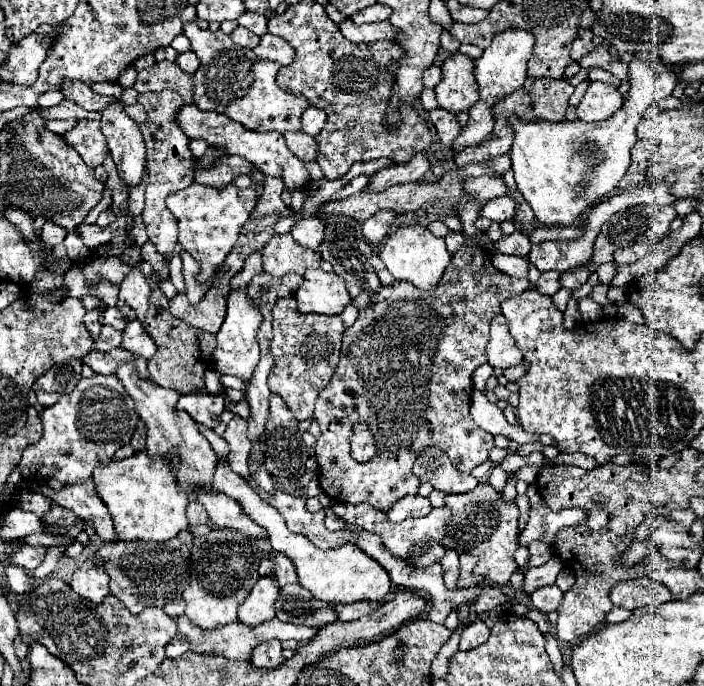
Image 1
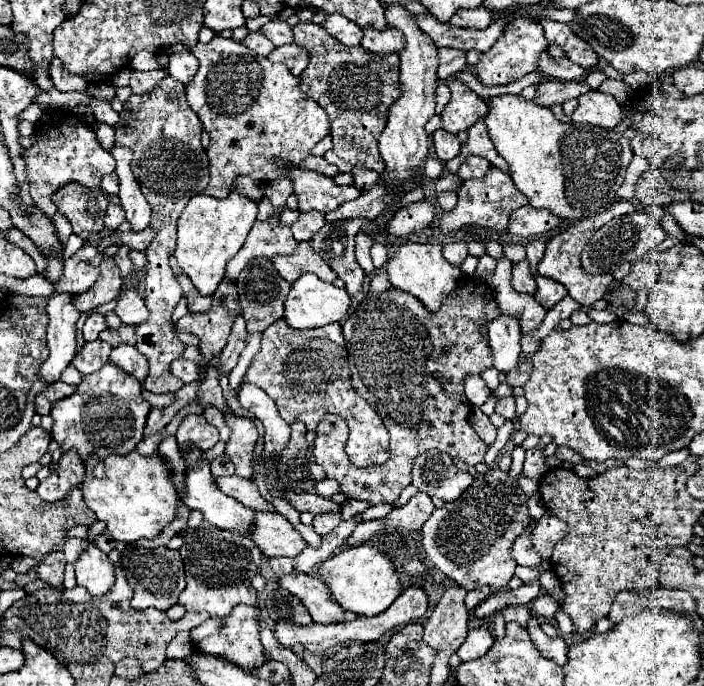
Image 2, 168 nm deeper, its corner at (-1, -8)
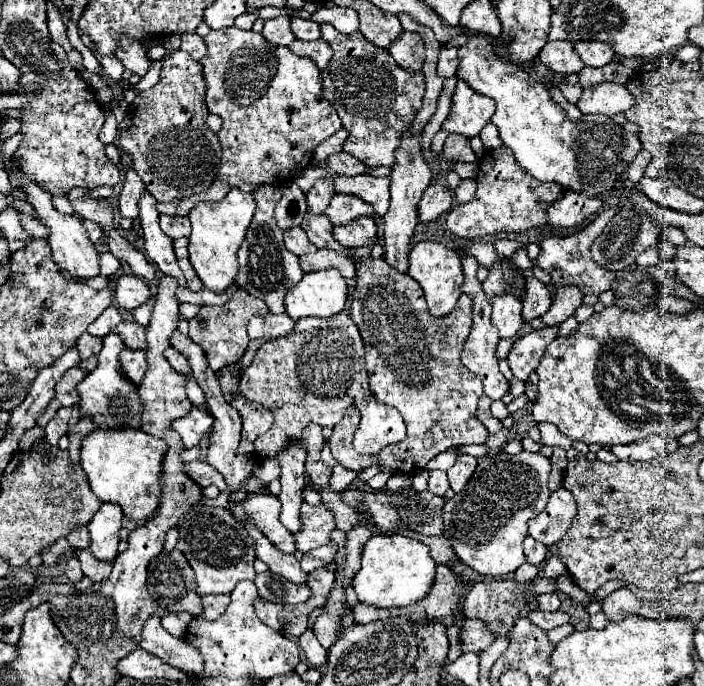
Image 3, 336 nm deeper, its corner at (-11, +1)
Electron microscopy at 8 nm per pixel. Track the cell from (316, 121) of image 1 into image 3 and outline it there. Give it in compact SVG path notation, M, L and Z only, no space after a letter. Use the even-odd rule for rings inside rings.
M341 128L339 132L335 132L333 136L329 136L321 146L317 146L315 150L315 160L325 160L329 154L335 154L335 152L341 152L341 146L347 138L347 130Z

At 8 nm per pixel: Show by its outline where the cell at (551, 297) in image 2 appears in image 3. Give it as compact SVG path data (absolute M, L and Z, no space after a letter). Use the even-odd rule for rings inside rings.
M557 286L553 290L555 290L553 292L553 304L541 316L541 320L547 326L565 322L569 316L573 316L573 312L577 310L577 306L581 306L581 300L583 300L583 294L577 286Z

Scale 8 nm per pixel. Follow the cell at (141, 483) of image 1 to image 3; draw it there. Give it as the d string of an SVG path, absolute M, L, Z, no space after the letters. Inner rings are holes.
M95 428L81 448L81 466L89 478L91 490L103 502L113 502L123 508L125 518L135 524L149 522L161 500L161 468L167 454L167 444L143 430L103 430Z

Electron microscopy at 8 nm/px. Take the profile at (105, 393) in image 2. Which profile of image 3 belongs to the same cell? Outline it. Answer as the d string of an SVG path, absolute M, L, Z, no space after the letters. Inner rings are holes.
M107 334L103 338L103 350L99 352L99 364L93 372L89 372L83 382L77 386L79 394L79 414L81 418L97 418L97 428L141 428L141 416L143 416L143 404L137 392L137 384L133 384L123 372L119 354L125 348L123 340L117 334Z

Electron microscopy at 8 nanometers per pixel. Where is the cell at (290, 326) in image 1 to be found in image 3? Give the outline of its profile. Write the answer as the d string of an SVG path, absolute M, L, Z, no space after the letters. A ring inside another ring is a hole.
M339 312L339 314L329 316L329 318L299 318L299 320L295 320L295 328L293 328L291 334L285 334L277 340L263 344L255 352L253 362L239 376L241 396L247 402L255 402L255 404L269 408L275 416L273 426L255 440L257 450L255 450L253 456L257 460L261 460L261 456L267 460L279 448L283 448L283 444L287 440L291 440L291 438L301 440L301 432L309 422L315 422L315 424L321 424L321 426L337 424L343 418L343 414L349 406L357 406L357 410L361 414L361 428L359 428L359 432L355 432L355 450L359 454L375 456L385 446L401 442L403 436L405 436L405 422L403 422L399 410L385 406L383 402L379 402L373 396L373 392L369 388L369 374L365 370L363 354L365 354L365 350L363 350L359 330L357 330L355 322L351 320L351 316L345 314L345 312Z

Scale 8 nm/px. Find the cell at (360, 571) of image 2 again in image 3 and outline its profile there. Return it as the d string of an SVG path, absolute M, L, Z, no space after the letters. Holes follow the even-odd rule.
M375 534L365 542L361 552L361 570L355 574L355 590L359 602L377 608L411 606L431 588L431 582L435 578L435 566L437 564L431 558L429 548L419 540L407 538L403 534Z

